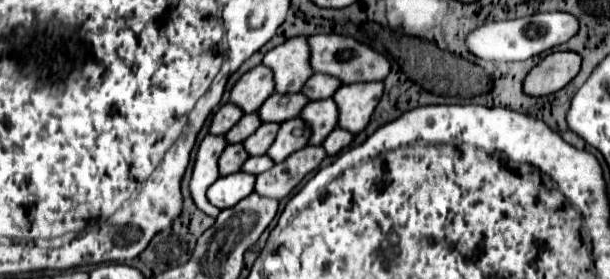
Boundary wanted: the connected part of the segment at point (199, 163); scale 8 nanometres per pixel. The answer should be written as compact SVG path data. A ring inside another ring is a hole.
M207 135L197 151L197 159L193 165L193 175L189 181L189 191L193 197L193 203L205 211L209 217L217 217L221 209L213 207L207 197L205 191L209 189L209 185L213 185L219 179L219 171L217 171L217 159L221 155L221 151L225 149L225 137L223 135Z

